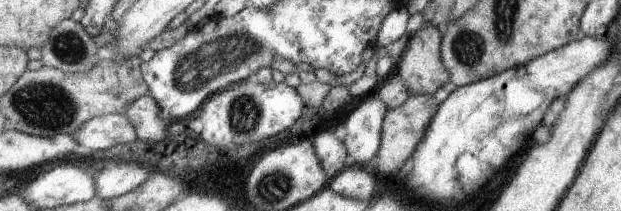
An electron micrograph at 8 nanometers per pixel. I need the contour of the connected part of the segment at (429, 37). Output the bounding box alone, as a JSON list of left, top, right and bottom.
[396,23,451,97]

